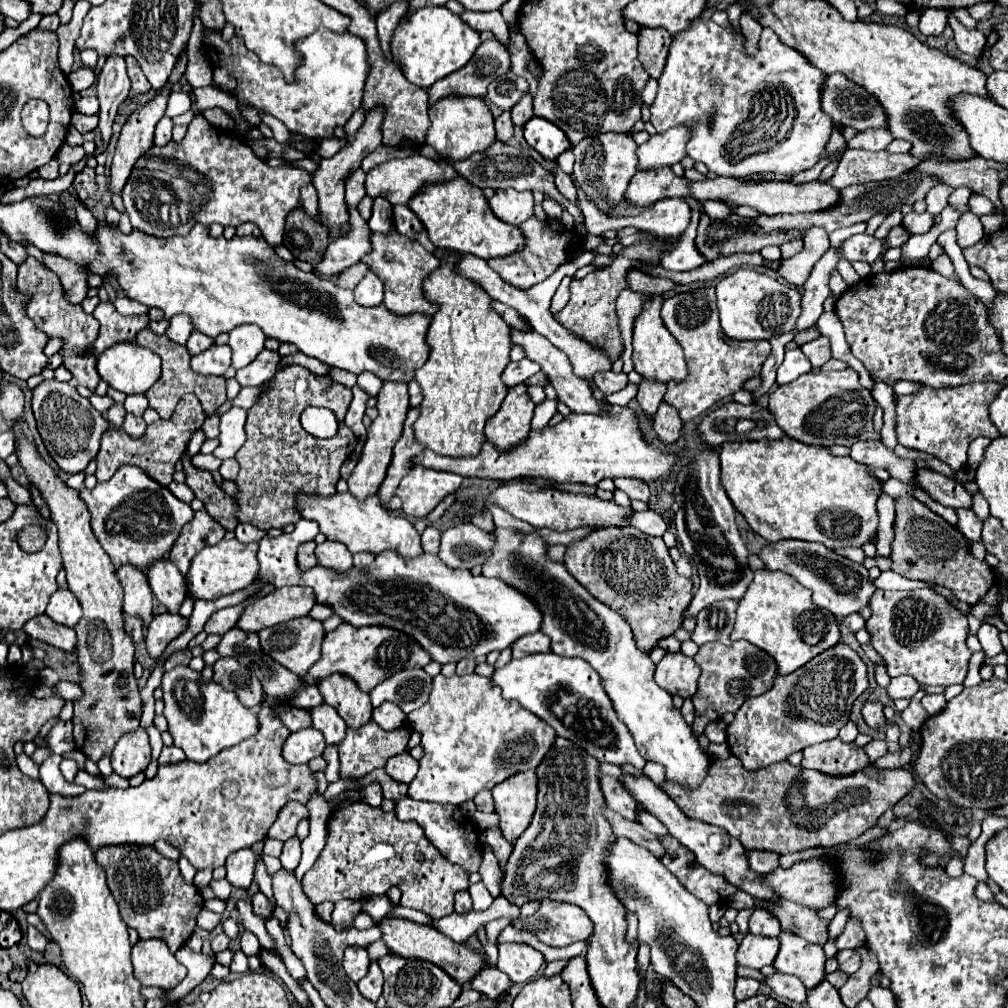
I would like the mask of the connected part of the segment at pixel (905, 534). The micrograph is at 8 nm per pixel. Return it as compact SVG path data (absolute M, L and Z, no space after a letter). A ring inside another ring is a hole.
M901 496L895 500L895 538L891 544L891 570L913 580L927 580L947 586L959 600L967 604L997 604L997 580L985 562L973 558L967 548L967 540L959 530L945 524L941 516L925 508L925 504L913 500L913 496Z

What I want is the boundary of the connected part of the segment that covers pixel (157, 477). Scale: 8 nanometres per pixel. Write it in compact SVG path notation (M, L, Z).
M185 394L179 400L173 416L169 420L157 420L157 422L149 424L141 438L131 438L123 428L109 424L109 428L105 430L105 434L101 438L101 448L97 454L97 472L95 472L97 480L107 482L117 472L119 466L133 464L133 466L139 466L143 472L147 472L147 476L153 478L155 482L159 482L161 486L169 486L173 482L175 462L183 456L183 450L187 448L193 434L201 428L203 420L205 420L205 412L203 412L197 396Z

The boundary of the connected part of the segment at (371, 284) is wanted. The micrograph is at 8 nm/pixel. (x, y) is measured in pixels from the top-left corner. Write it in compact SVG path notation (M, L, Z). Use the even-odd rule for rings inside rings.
M367 272L367 276L357 284L353 294L359 306L379 306L383 302L383 284L381 280L377 280L377 276L373 276L373 272Z

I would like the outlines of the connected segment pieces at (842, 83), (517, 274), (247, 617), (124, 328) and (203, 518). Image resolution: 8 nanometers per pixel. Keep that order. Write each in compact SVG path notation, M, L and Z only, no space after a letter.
M829 74L825 78L825 84L821 88L821 110L837 124L845 126L845 128L855 128L857 132L863 132L867 128L883 128L887 130L887 120L885 120L885 110L879 104L879 100L869 94L865 88L859 88L857 84L853 84L847 76L843 74Z
M531 216L529 220L525 220L523 224L519 224L519 230L525 236L525 248L521 252L513 252L509 256L501 256L501 258L491 258L487 264L511 286L527 290L533 284L539 284L541 280L545 280L549 274L553 274L557 270L557 266L565 264L571 258L571 252L575 248L579 248L581 244L581 236L575 230L567 230L559 220L547 218L547 220L539 220L537 216Z
M277 588L267 596L251 602L235 626L243 632L259 632L261 628L271 628L275 624L307 616L313 606L313 592L309 592L309 588Z
M101 302L95 308L93 316L99 320L99 334L97 334L97 340L91 344L95 356L111 348L113 344L131 342L149 324L147 314L123 316L115 310L111 302Z
M197 510L193 514L193 520L183 526L181 536L173 544L169 558L185 576L185 572L189 570L189 560L199 550L223 540L223 536L225 536L225 530L219 528L219 524L205 510Z

